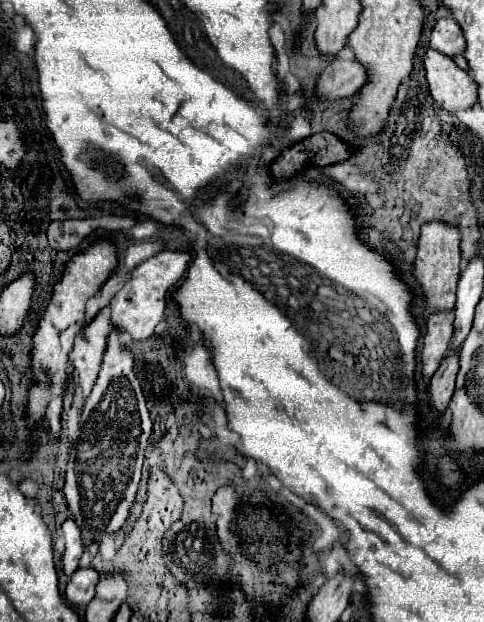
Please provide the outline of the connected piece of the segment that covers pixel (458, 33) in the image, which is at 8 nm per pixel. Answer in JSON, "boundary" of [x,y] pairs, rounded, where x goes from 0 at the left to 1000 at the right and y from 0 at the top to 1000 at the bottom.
{"boundary":[[[911,29],[890,51],[890,77],[919,90],[957,87],[961,58],[957,58],[952,42],[936,29]]]}

